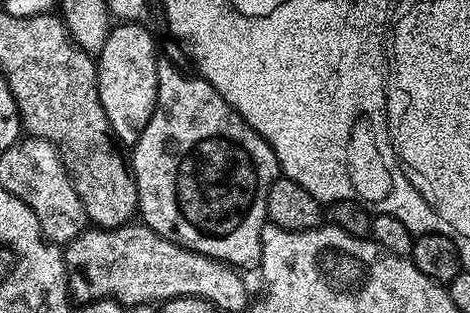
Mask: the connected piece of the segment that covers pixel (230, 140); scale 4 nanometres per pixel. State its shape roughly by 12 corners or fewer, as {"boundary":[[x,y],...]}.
{"boundary":[[159,62],[129,165],[142,221],[248,272],[269,143]]}

